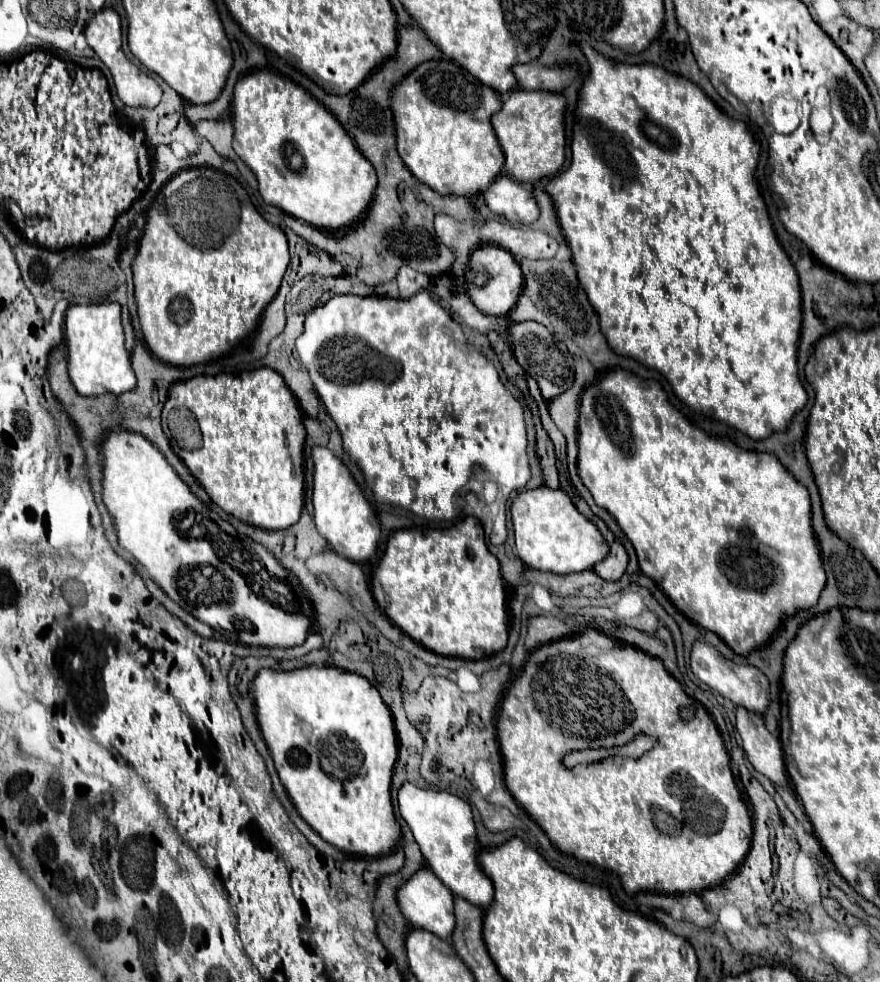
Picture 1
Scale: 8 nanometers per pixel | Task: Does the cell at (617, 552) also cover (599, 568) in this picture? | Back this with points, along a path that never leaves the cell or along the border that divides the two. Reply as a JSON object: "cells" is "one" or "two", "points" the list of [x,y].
{"cells":"one","points":[[620,565]]}

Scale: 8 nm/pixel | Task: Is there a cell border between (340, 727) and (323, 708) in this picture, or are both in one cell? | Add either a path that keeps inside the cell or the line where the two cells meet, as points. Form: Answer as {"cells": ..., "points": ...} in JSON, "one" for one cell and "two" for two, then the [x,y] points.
{"cells":"one","points":[[332,718]]}

